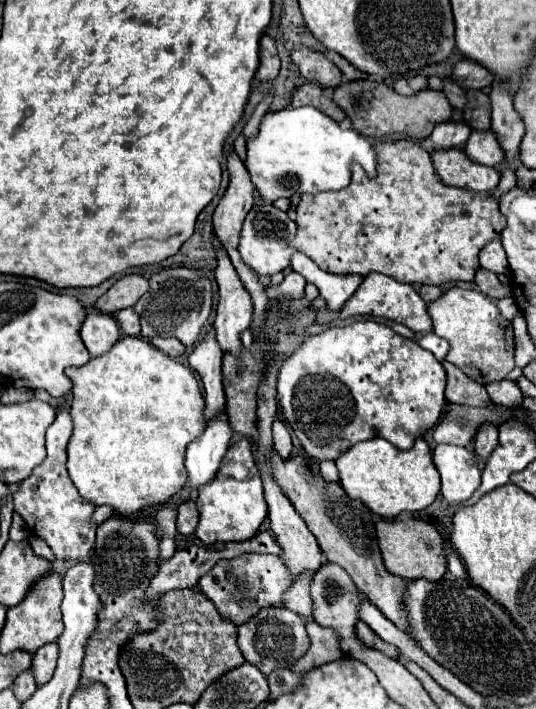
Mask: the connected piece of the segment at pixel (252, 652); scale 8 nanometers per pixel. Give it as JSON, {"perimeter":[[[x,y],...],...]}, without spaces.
{"perimeter":[[[260,608],[260,612],[238,628],[238,646],[246,662],[254,664],[264,676],[278,668],[292,668],[310,648],[302,618],[288,608]]]}

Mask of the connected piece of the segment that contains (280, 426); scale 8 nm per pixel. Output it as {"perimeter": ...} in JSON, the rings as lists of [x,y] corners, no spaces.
{"perimeter":[[[276,420],[272,432],[274,432],[274,450],[276,450],[276,454],[282,460],[288,460],[292,456],[292,438],[290,438],[290,432],[288,432],[286,424],[282,420]]]}

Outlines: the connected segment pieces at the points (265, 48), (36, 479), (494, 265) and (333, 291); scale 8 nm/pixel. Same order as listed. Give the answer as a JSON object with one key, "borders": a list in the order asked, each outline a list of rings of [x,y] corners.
{"borders":[[[[270,36],[260,38],[260,68],[256,72],[256,78],[260,82],[274,80],[280,72],[280,58],[276,52],[276,42]]],[[[62,410],[58,412],[54,424],[46,432],[46,460],[34,468],[32,476],[22,480],[20,490],[14,492],[14,510],[22,516],[26,528],[42,538],[54,552],[56,558],[62,560],[82,560],[90,554],[94,546],[96,526],[90,522],[94,506],[76,494],[76,488],[66,472],[66,446],[72,436],[72,416]]],[[[494,238],[480,250],[480,266],[486,270],[492,270],[494,274],[506,274],[508,262],[500,244],[500,238]]],[[[294,254],[290,260],[290,268],[304,276],[306,282],[314,284],[320,292],[320,296],[326,300],[326,306],[334,312],[340,312],[346,300],[358,290],[362,284],[360,274],[346,274],[346,276],[336,276],[330,272],[320,270],[308,256],[304,254]]]]}

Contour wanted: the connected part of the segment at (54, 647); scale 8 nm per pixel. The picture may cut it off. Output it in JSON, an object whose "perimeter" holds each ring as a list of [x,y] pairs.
{"perimeter":[[[56,642],[44,644],[42,648],[38,648],[38,650],[34,652],[32,672],[34,672],[34,676],[36,676],[38,686],[46,684],[46,682],[52,678],[52,674],[54,674],[54,670],[56,670],[58,654],[60,654],[60,650],[58,650],[58,644],[56,644]]]}

